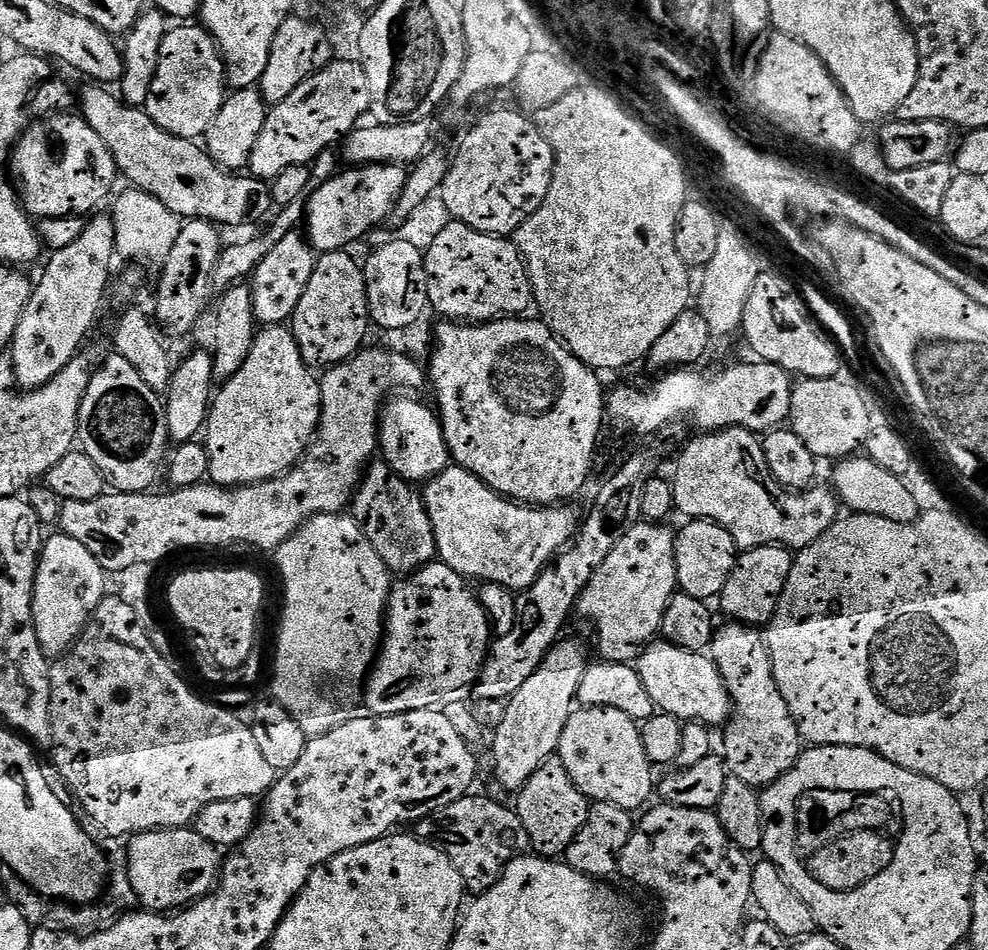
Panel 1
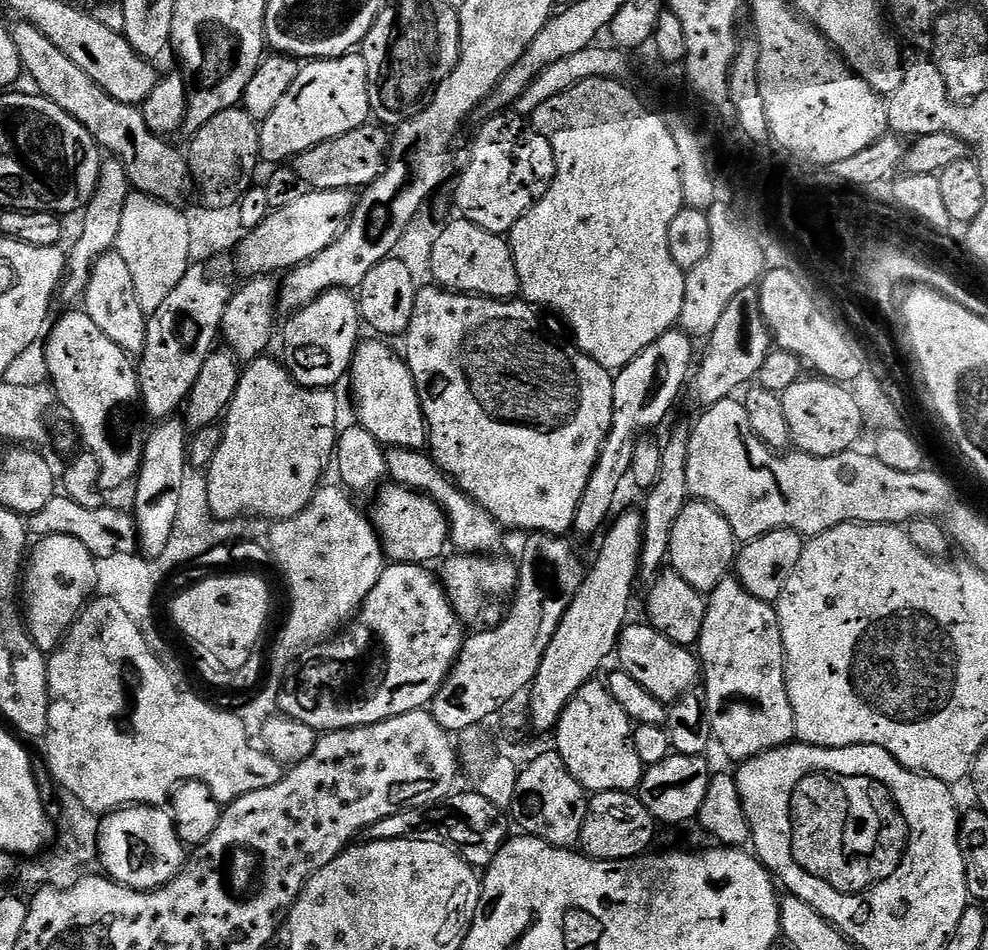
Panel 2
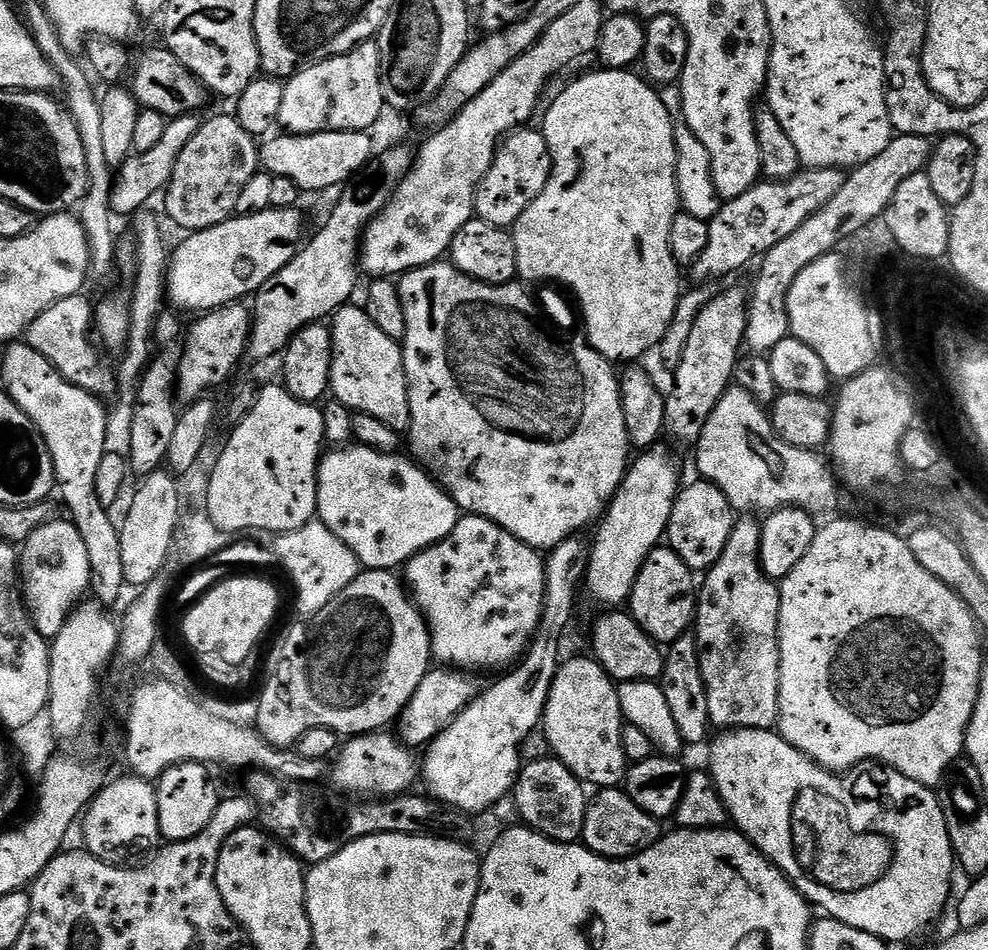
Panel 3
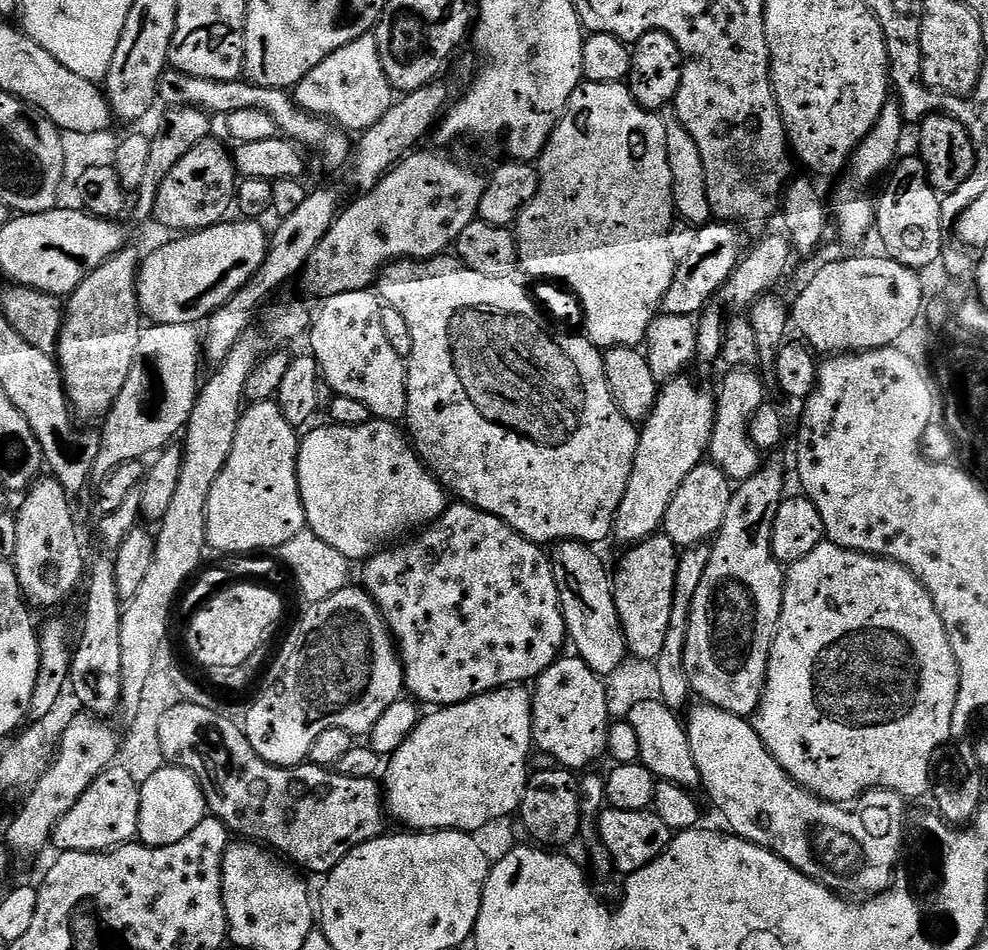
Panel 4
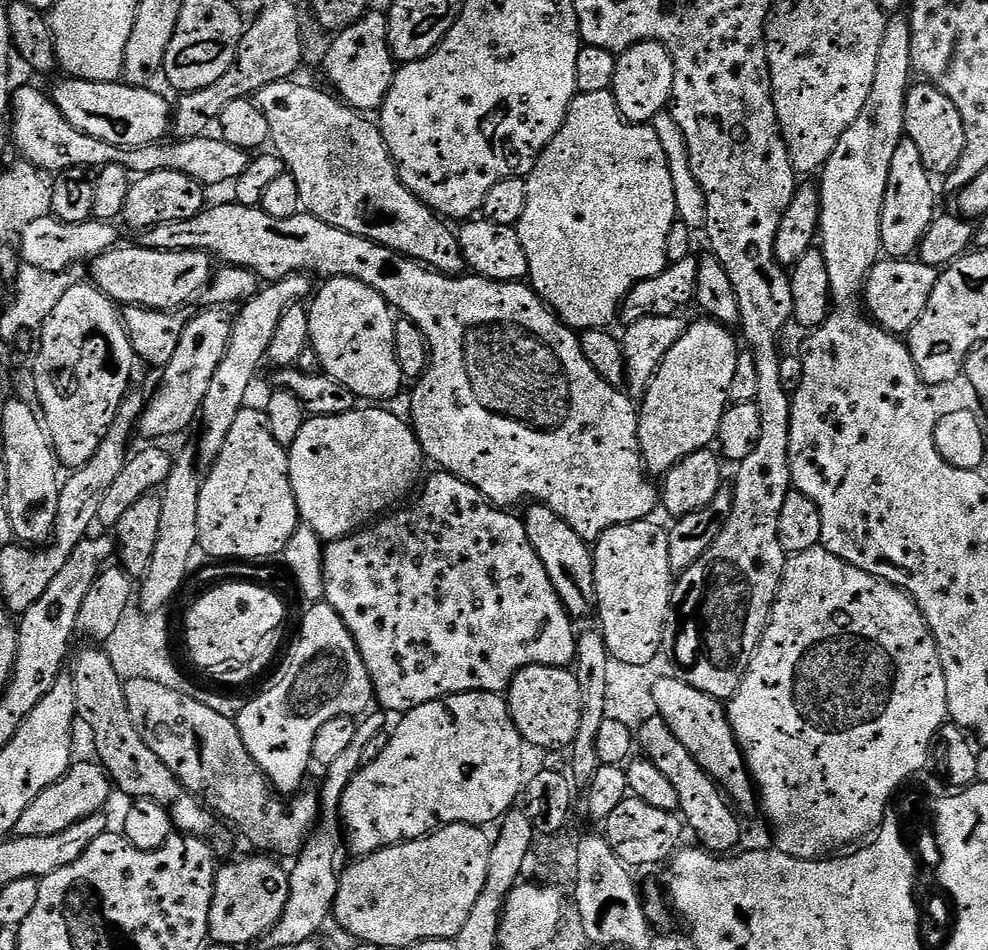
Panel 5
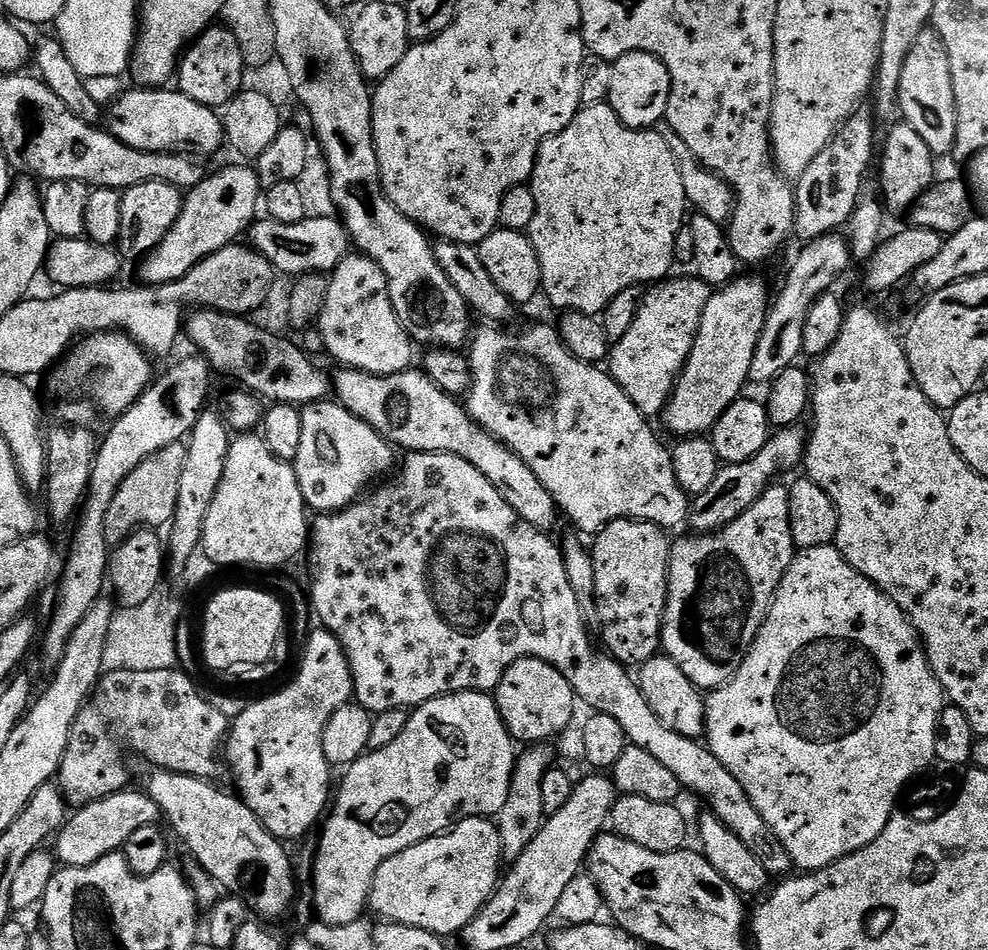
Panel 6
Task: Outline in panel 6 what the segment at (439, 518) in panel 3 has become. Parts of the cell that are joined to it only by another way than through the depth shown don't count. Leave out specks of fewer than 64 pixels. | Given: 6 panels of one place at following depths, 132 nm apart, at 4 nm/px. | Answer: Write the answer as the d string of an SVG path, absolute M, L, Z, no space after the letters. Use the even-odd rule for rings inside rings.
M339 402L309 404L301 411L300 417L302 418L300 454L305 461L336 460L340 456L340 468L302 468L302 466L296 468L296 477L304 495L304 503L313 513L331 514L355 504L361 499L365 491L363 488L371 480L379 481L393 471L393 445L384 440L366 422L362 422L362 418L347 412Z

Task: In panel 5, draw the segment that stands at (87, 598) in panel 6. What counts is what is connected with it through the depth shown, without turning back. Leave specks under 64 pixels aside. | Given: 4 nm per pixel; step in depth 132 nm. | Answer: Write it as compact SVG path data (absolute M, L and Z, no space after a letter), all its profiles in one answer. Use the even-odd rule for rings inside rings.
M220 306L209 307L209 312L202 312L193 320L189 319L184 326L182 342L178 344L178 350L174 352L174 358L170 358L168 364L163 365L164 377L160 380L160 390L147 401L143 415L138 421L138 432L145 436L145 441L160 442L163 436L176 436L184 432L192 423L197 423L200 415L200 407L204 405L206 390L210 390L210 382L226 354L232 341L232 327L234 320L231 315L227 316L225 309Z

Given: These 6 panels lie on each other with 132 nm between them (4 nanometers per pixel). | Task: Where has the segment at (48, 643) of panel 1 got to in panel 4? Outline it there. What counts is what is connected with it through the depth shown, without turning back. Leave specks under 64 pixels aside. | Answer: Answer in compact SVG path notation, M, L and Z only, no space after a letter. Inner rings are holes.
M41 478L28 489L26 495L23 497L24 500L20 504L20 512L15 513L16 525L18 526L18 546L16 547L16 555L14 557L14 567L16 569L16 577L20 583L20 587L26 597L27 603L29 605L35 606L37 609L40 608L56 608L59 604L64 604L72 596L72 591L81 584L86 576L86 562L84 566L84 548L80 545L80 536L76 533L76 520L72 517L72 504L70 501L70 493L68 489L63 488L63 486L58 483L54 478Z

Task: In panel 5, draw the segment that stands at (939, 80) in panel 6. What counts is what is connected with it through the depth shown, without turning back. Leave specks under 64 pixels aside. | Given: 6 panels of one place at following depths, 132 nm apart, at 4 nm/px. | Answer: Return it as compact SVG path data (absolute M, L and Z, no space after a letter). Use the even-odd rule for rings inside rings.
M927 82L919 83L913 83L909 87L904 107L904 130L907 139L914 142L925 173L933 177L944 176L952 171L955 173L959 169L964 147L968 144L962 114L941 88Z

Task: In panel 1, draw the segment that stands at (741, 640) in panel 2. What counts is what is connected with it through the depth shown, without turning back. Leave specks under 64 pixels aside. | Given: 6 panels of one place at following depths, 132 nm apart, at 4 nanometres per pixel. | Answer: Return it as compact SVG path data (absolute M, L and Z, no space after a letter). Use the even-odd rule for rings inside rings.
M724 622L724 625L715 629L710 645L712 661L716 663L716 669L720 671L721 678L728 691L728 697L732 699L732 712L728 723L723 725L724 752L722 759L725 768L734 778L742 778L750 787L763 790L768 785L782 778L786 770L796 765L796 760L802 751L800 731L790 714L790 706L786 706L786 698L778 690L778 686L772 677L772 663L766 643L766 636L759 627Z

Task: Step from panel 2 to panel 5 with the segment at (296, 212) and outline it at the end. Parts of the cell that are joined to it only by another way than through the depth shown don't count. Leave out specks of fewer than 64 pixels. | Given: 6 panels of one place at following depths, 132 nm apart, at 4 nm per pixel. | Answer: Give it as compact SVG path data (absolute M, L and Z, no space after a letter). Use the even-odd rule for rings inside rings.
M117 246L91 261L91 283L120 306L183 309L187 300L203 293L214 276L213 257L207 252L160 252L157 248Z

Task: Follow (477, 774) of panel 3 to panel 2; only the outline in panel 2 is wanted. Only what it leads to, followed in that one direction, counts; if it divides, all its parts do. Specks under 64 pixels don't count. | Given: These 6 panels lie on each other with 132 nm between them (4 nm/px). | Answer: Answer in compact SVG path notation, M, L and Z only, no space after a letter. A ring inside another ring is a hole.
M682 330L667 332L659 336L650 346L646 346L646 350L642 350L642 354L635 356L626 367L615 373L612 382L614 386L612 425L604 445L600 447L596 469L590 474L590 482L586 482L586 490L578 502L575 535L592 536L596 531L599 533L613 515L612 503L616 500L616 491L632 471L636 441L641 439L643 433L640 431L643 428L658 427L671 414L676 399L682 396L689 383L690 373L694 368L692 344L693 337L687 336Z

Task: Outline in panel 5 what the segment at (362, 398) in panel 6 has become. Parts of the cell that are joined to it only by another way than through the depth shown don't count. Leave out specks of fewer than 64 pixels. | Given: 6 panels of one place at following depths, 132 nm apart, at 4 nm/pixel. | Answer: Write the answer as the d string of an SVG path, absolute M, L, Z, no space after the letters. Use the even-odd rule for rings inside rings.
M535 502L527 505L528 513L523 513L524 529L534 546L534 550L548 567L548 573L556 583L556 590L560 599L568 610L568 615L573 618L593 615L596 612L596 583L594 582L594 555L589 541L583 540L573 528L554 510L545 504Z

